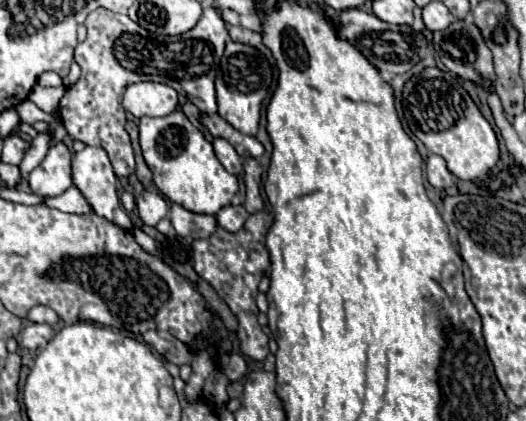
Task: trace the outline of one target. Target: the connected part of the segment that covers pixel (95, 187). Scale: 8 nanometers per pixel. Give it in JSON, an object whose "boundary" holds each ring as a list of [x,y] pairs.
{"boundary":[[[86,146],[82,152],[76,152],[72,158],[72,178],[74,184],[78,186],[78,190],[86,196],[86,200],[90,202],[90,206],[94,208],[94,212],[98,216],[108,218],[110,222],[116,222],[118,226],[132,230],[132,222],[128,218],[128,214],[124,212],[118,194],[116,194],[116,176],[108,158],[108,152],[100,146]]]}

